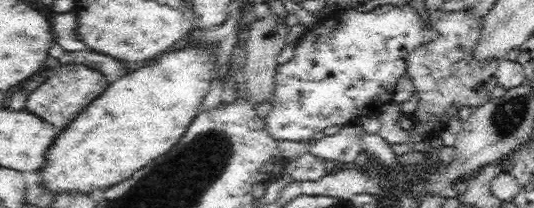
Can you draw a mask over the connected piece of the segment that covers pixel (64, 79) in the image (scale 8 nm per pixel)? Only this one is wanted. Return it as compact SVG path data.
M65 64L61 66L59 74L55 72L51 78L47 78L35 90L29 92L26 111L32 113L37 119L47 122L55 131L61 132L81 112L81 108L85 108L85 104L90 104L93 98L97 98L106 86L105 78L101 76L101 72L97 72L97 69Z

